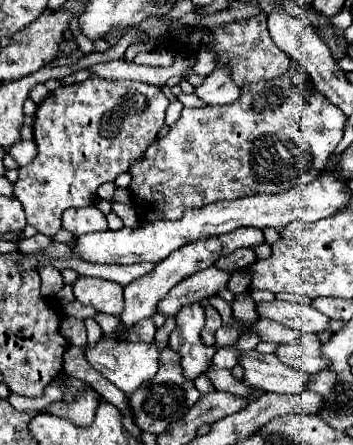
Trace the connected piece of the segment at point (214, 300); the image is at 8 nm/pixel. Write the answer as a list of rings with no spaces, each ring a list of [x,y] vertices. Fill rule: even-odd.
[[[211,296],[211,298],[207,298],[201,306],[207,306],[207,304],[211,304],[211,306],[215,306],[217,310],[219,310],[219,314],[221,314],[221,320],[223,325],[231,326],[233,322],[235,322],[235,318],[233,318],[233,312],[231,312],[231,306],[221,298],[221,296]]]

